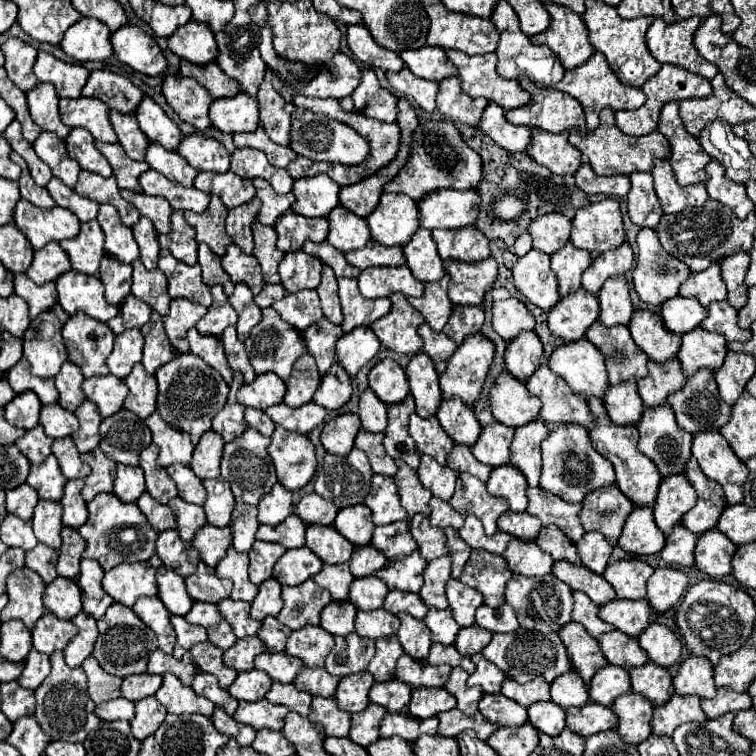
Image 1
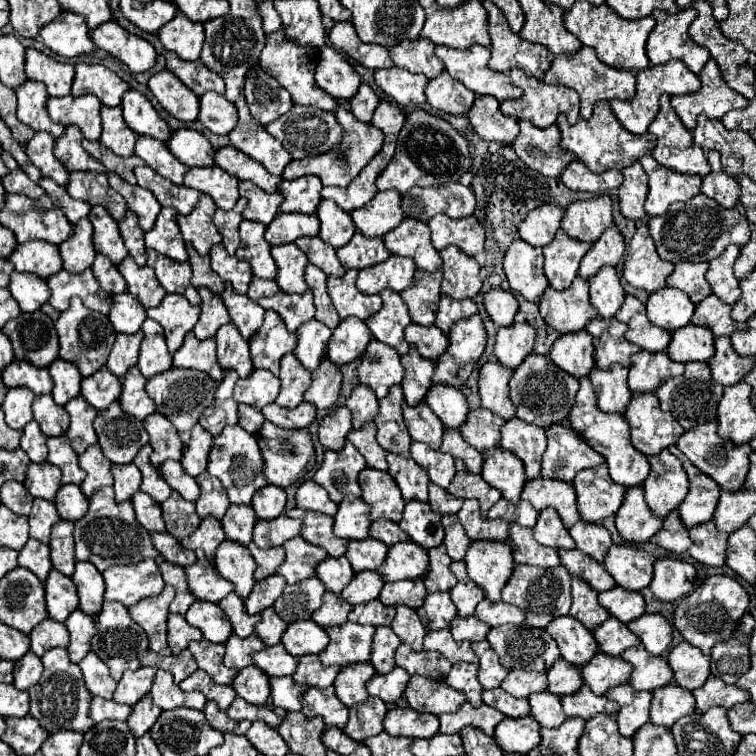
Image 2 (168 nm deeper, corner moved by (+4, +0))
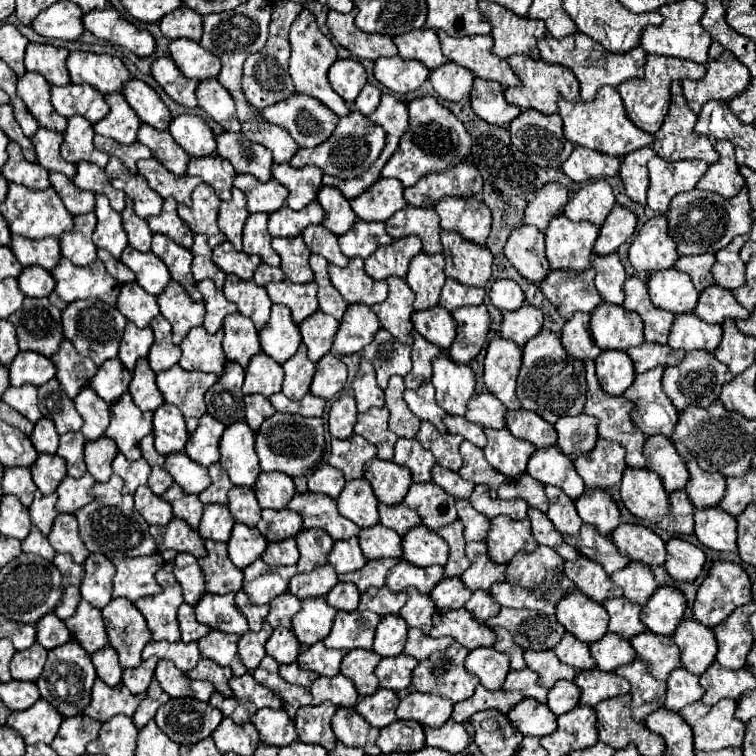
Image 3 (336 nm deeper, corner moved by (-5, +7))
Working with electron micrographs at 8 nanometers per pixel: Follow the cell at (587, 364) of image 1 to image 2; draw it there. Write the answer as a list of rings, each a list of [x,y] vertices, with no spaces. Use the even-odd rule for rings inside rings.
[[[585,329],[561,335],[553,343],[549,357],[555,365],[571,373],[573,377],[587,377],[595,367],[591,335]]]

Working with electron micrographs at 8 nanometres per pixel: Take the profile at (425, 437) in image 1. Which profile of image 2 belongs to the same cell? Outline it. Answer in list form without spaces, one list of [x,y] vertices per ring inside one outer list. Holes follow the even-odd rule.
[[[421,401],[415,407],[411,407],[407,403],[403,403],[401,407],[403,407],[403,417],[405,417],[411,439],[427,443],[431,449],[439,449],[441,435],[443,435],[443,423],[439,421],[439,417],[435,413],[431,413],[429,405],[425,401]]]

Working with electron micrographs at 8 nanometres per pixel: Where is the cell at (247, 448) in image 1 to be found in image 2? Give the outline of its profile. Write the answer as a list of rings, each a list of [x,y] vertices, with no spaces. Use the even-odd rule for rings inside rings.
[[[239,425],[227,427],[227,429],[223,429],[223,433],[219,433],[215,437],[213,449],[209,453],[209,467],[207,467],[207,471],[223,483],[231,503],[245,503],[245,505],[249,505],[251,497],[255,495],[255,491],[267,485],[267,481],[263,477],[263,457],[259,453],[257,439],[255,439],[255,435],[249,435]]]

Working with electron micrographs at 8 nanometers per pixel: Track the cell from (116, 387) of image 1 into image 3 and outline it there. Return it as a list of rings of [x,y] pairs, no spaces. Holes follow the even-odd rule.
[[[116,358],[116,360],[108,360],[104,362],[96,376],[90,380],[90,388],[94,388],[94,392],[106,400],[108,404],[112,404],[114,400],[118,400],[130,384],[132,374],[126,370],[126,366]]]

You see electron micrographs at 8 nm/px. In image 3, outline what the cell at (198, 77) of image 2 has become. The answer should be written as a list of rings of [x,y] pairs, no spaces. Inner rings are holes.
[[[178,38],[178,40],[172,40],[168,50],[172,60],[176,62],[176,66],[182,70],[186,78],[198,80],[198,82],[218,78],[220,58],[216,58],[214,54],[208,54],[208,50],[200,48],[196,42]]]

